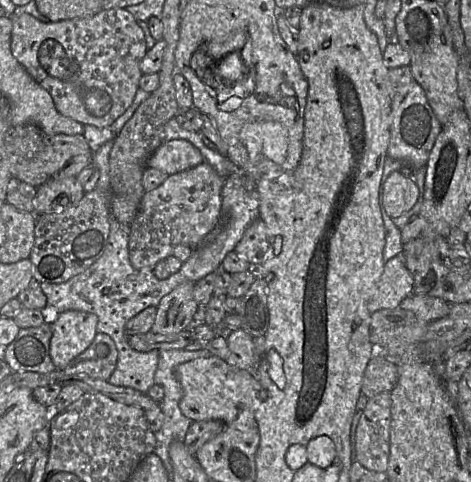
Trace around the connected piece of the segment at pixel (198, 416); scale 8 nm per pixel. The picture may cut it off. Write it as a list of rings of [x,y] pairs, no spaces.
[[[216,356],[197,358],[176,368],[183,390],[179,407],[184,416],[194,421],[220,420],[226,427],[240,431],[257,428],[255,410],[261,405],[261,384],[246,370],[233,367]]]

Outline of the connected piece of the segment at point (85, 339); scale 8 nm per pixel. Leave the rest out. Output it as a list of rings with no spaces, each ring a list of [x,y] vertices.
[[[69,310],[54,317],[46,316],[45,322],[52,327],[50,356],[56,369],[63,370],[93,342],[98,317],[90,312]]]

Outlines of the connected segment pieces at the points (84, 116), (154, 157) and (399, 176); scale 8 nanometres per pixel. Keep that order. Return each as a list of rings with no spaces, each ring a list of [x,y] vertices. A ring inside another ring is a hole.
[[[126,8],[103,9],[99,13],[89,18],[63,20],[58,22],[41,22],[30,14],[24,13],[13,17],[13,28],[11,35],[11,52],[17,61],[27,70],[33,79],[50,93],[55,103],[57,111],[84,125],[89,124],[99,128],[110,127],[115,120],[121,116],[133,103],[136,92],[139,89],[139,81],[143,75],[140,70],[140,62],[145,56],[148,48],[145,35],[138,24],[138,21]]]
[[[184,139],[165,141],[147,160],[147,167],[159,169],[168,175],[182,172],[204,162],[198,148]]]
[[[393,171],[381,186],[381,205],[391,219],[408,213],[418,196],[419,189],[414,179],[400,171]]]

